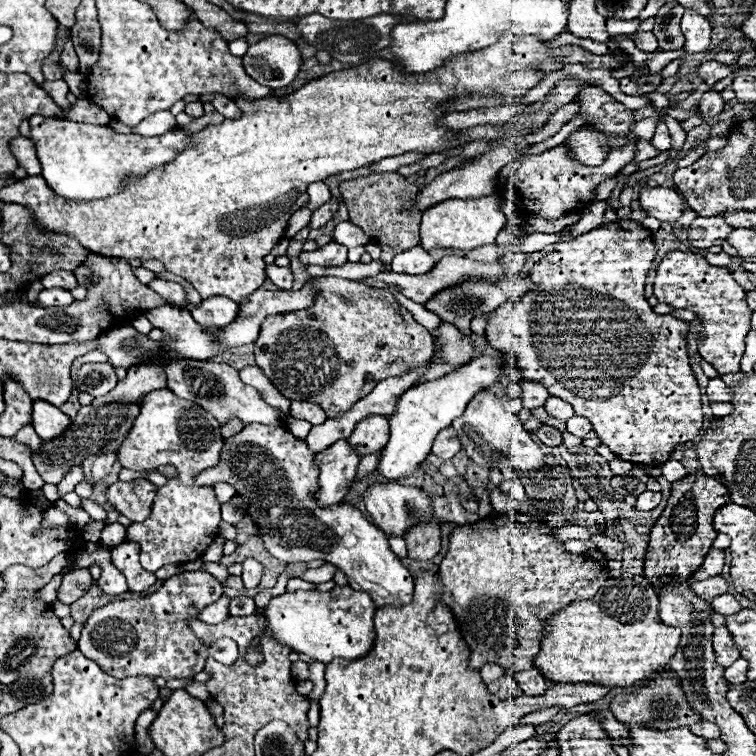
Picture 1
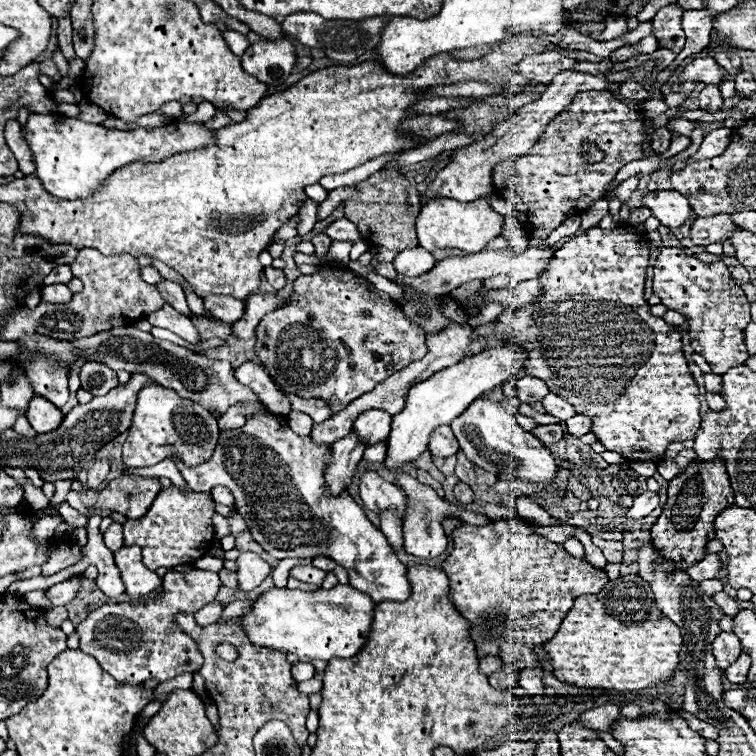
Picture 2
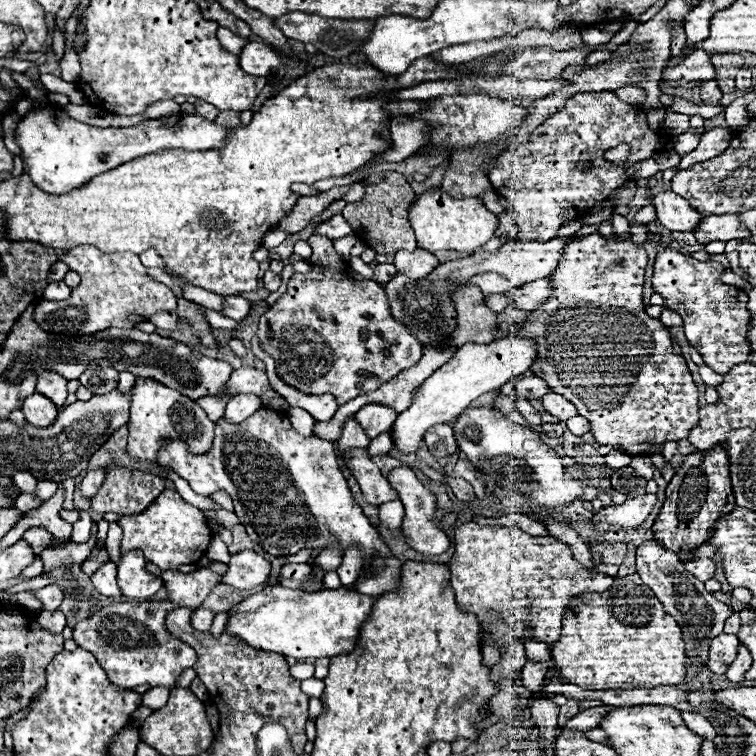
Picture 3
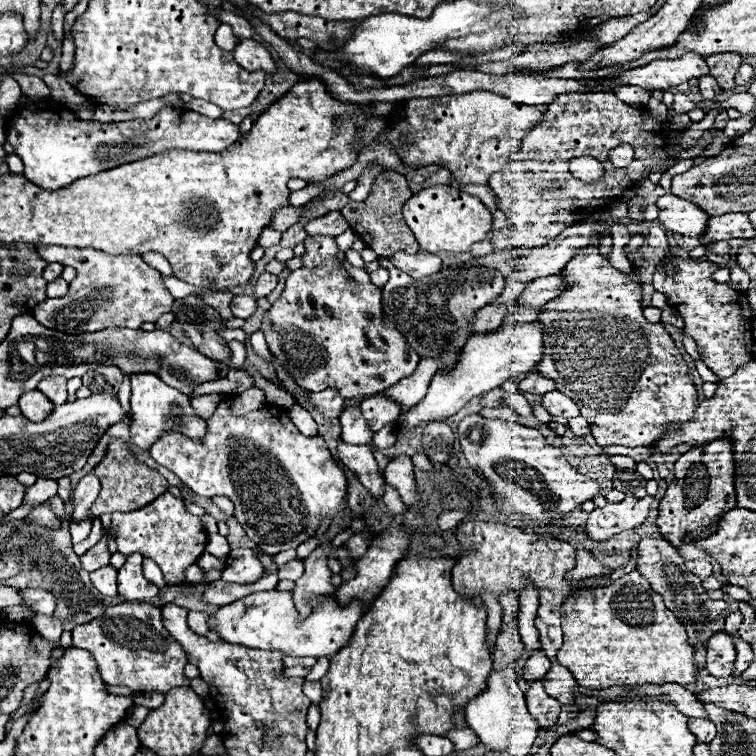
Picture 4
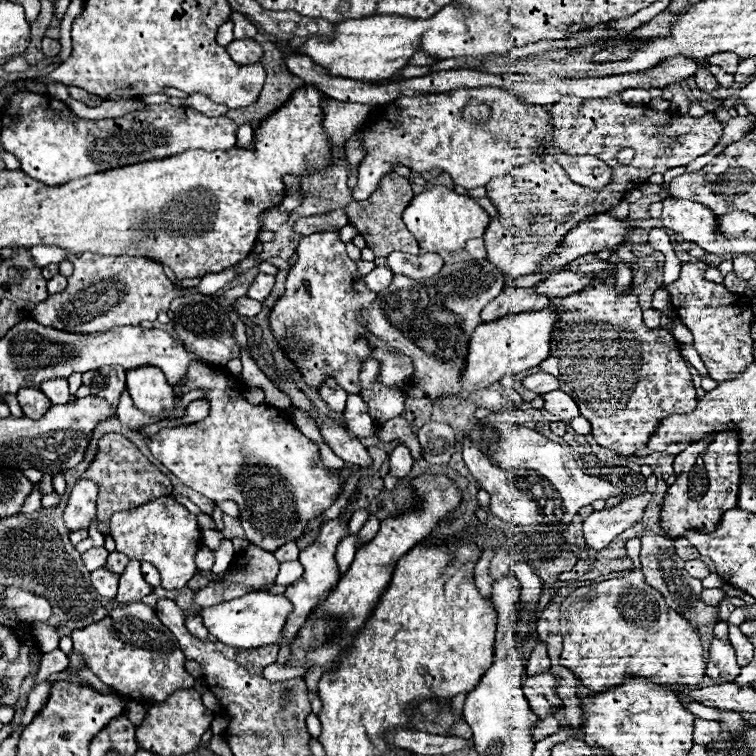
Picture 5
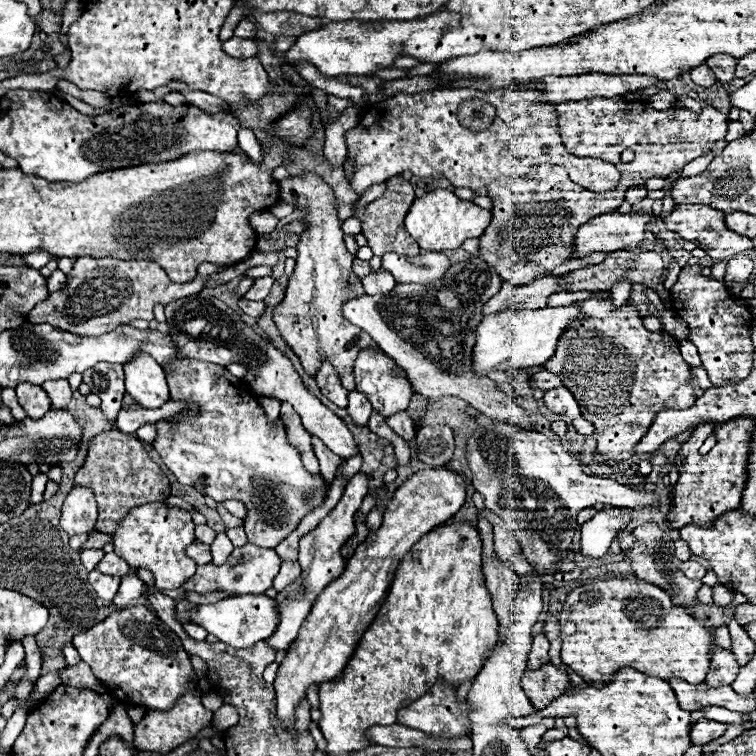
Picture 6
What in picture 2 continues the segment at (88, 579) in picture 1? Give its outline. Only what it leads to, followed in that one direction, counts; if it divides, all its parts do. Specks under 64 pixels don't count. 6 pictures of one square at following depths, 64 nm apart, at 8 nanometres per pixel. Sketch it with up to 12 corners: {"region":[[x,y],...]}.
{"region":[[78,578],[48,588],[52,606],[66,606],[76,598]]}

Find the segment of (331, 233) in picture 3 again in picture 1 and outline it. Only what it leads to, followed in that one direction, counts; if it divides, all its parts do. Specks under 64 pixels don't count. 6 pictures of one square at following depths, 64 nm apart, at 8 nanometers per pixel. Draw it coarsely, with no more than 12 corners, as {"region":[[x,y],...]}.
{"region":[[340,222],[334,228],[334,240],[348,248],[370,244],[352,222]]}

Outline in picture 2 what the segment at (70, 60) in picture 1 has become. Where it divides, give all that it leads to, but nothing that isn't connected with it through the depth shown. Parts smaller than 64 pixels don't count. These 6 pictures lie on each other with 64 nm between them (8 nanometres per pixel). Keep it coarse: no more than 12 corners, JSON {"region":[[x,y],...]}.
{"region":[[58,18],[58,44],[64,58],[76,58],[70,18]]}

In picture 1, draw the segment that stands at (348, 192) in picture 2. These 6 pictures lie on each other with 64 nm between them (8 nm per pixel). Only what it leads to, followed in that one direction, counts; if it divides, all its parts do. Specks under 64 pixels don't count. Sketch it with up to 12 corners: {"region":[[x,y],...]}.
{"region":[[332,198],[312,212],[310,230],[322,228],[338,210]]}

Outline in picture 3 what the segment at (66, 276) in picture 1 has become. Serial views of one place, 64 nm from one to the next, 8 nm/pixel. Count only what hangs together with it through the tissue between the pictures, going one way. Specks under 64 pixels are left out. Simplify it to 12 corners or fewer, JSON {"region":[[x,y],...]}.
{"region":[[58,262],[48,272],[48,282],[60,282],[70,272],[64,262]]}

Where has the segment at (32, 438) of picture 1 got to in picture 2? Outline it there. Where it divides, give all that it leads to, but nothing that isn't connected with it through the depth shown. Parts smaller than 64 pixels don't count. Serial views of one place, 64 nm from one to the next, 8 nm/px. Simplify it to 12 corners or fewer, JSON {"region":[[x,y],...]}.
{"region":[[18,418],[14,430],[18,438],[36,438],[30,422]]}

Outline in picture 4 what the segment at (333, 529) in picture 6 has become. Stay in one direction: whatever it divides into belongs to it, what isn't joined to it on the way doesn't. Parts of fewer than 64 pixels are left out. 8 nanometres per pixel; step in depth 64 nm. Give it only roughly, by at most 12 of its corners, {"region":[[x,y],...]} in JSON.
{"region":[[330,542],[318,546],[296,580],[294,602],[300,618],[310,612],[312,596],[332,594],[326,562]]}

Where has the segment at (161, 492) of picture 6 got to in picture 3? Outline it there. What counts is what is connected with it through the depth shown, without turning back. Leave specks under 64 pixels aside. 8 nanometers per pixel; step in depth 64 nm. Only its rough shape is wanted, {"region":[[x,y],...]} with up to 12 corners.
{"region":[[118,466],[90,502],[96,514],[136,516],[164,490],[164,478]]}

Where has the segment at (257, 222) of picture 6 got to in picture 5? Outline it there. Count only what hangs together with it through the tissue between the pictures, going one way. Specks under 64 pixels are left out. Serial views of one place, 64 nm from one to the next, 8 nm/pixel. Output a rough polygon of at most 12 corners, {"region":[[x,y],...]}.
{"region":[[280,206],[262,214],[262,230],[278,230],[292,212]]}

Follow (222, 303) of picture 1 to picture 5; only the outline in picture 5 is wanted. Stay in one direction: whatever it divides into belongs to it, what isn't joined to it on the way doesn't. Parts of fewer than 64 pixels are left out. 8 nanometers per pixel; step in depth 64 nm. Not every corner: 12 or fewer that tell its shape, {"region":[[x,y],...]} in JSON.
{"region":[[242,296],[234,302],[234,310],[242,316],[254,318],[262,304]]}

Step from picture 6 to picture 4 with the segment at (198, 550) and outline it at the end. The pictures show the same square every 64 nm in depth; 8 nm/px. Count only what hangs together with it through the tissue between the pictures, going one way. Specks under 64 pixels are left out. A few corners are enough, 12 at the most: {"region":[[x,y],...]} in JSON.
{"region":[[206,554],[196,564],[202,570],[224,570],[218,558]]}

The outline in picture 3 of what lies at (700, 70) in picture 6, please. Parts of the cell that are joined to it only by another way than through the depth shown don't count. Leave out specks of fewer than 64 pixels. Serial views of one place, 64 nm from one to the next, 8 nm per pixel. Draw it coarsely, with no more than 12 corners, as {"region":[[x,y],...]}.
{"region":[[716,80],[702,82],[700,98],[708,106],[722,100]]}

